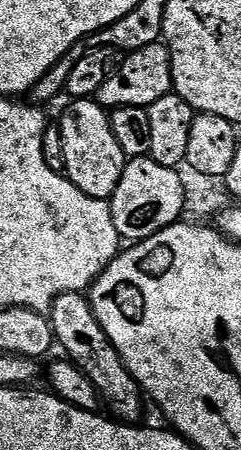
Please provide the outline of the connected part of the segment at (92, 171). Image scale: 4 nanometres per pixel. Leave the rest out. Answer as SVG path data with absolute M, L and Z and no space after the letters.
M95 99L72 100L69 108L58 117L62 134L62 150L66 154L64 172L78 190L90 194L90 198L111 201L114 190L124 173L126 157L114 130L110 126L109 113Z

